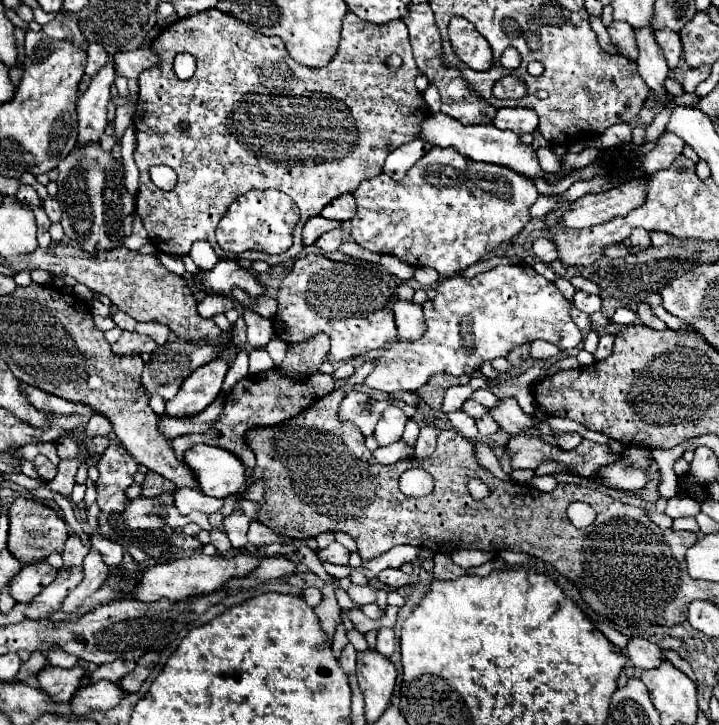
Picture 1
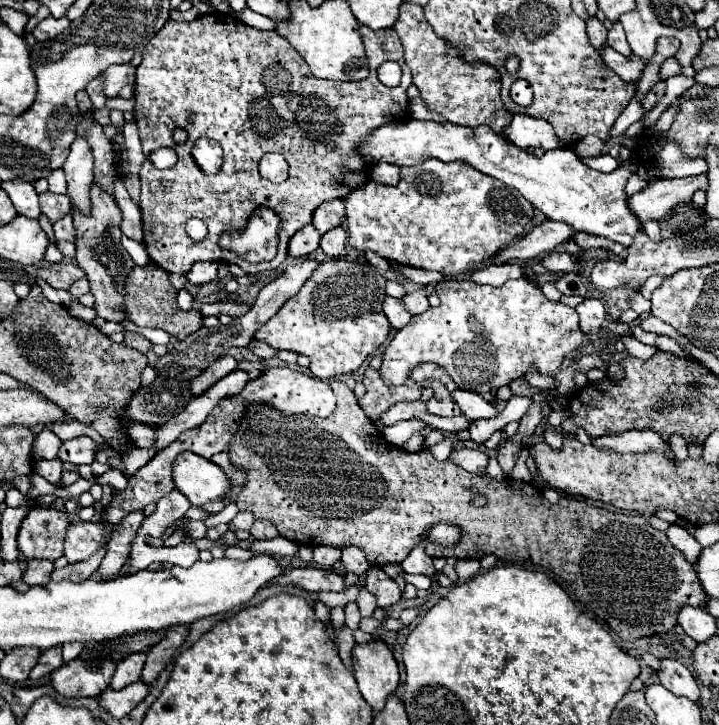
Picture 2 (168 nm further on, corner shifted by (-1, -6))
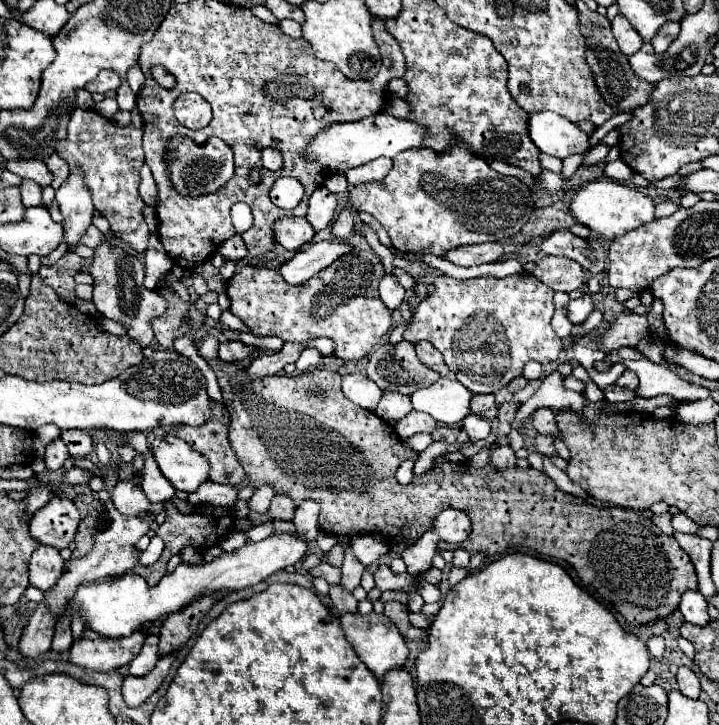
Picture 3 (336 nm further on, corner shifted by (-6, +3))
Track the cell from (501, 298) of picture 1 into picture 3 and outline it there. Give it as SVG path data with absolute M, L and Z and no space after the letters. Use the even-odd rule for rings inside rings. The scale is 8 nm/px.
M531 273L505 279L477 277L459 281L449 275L433 279L435 293L415 309L403 339L409 343L429 341L445 357L447 367L469 391L495 393L523 373L527 361L549 365L559 359L563 339L551 329L553 289Z

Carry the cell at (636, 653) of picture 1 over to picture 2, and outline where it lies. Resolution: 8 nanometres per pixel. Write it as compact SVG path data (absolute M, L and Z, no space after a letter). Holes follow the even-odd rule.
M662 660L662 672L658 674L658 678L660 678L660 684L664 688L668 688L672 694L684 696L692 702L700 700L698 684L696 684L692 672L684 664L680 664L676 660Z

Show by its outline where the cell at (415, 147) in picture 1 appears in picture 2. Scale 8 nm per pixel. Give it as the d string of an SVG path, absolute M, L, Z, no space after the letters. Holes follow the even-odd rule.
M380 162L378 166L370 166L368 178L370 178L372 182L380 182L380 184L394 184L394 182L398 182L398 178L400 178L400 168Z

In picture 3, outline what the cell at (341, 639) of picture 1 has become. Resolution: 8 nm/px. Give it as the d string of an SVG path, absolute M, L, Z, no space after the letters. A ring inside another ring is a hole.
M351 547L347 549L345 553L345 561L341 565L341 571L343 571L343 579L341 579L341 587L347 589L347 591L353 591L359 583L361 583L361 573L363 573L363 565L353 557L351 553Z

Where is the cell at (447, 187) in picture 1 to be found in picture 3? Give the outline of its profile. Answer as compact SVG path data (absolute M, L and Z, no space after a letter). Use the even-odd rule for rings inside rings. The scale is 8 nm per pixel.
M451 145L443 153L437 153L433 149L403 151L393 159L393 169L385 179L355 185L349 193L349 199L355 213L365 211L385 227L395 249L403 253L435 257L441 257L443 253L459 245L505 241L517 235L533 215L533 193L523 181L493 171L481 157L457 145Z

